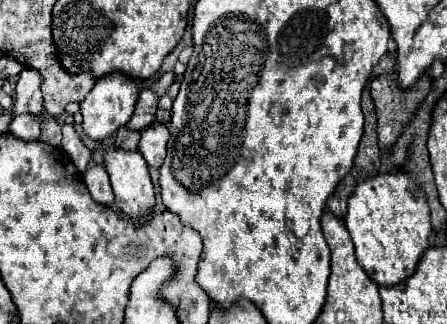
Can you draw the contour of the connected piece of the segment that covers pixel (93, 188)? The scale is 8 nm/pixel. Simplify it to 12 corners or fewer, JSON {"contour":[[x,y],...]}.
{"contour":[[103,166],[83,172],[83,182],[99,204],[113,204],[113,188]]}

